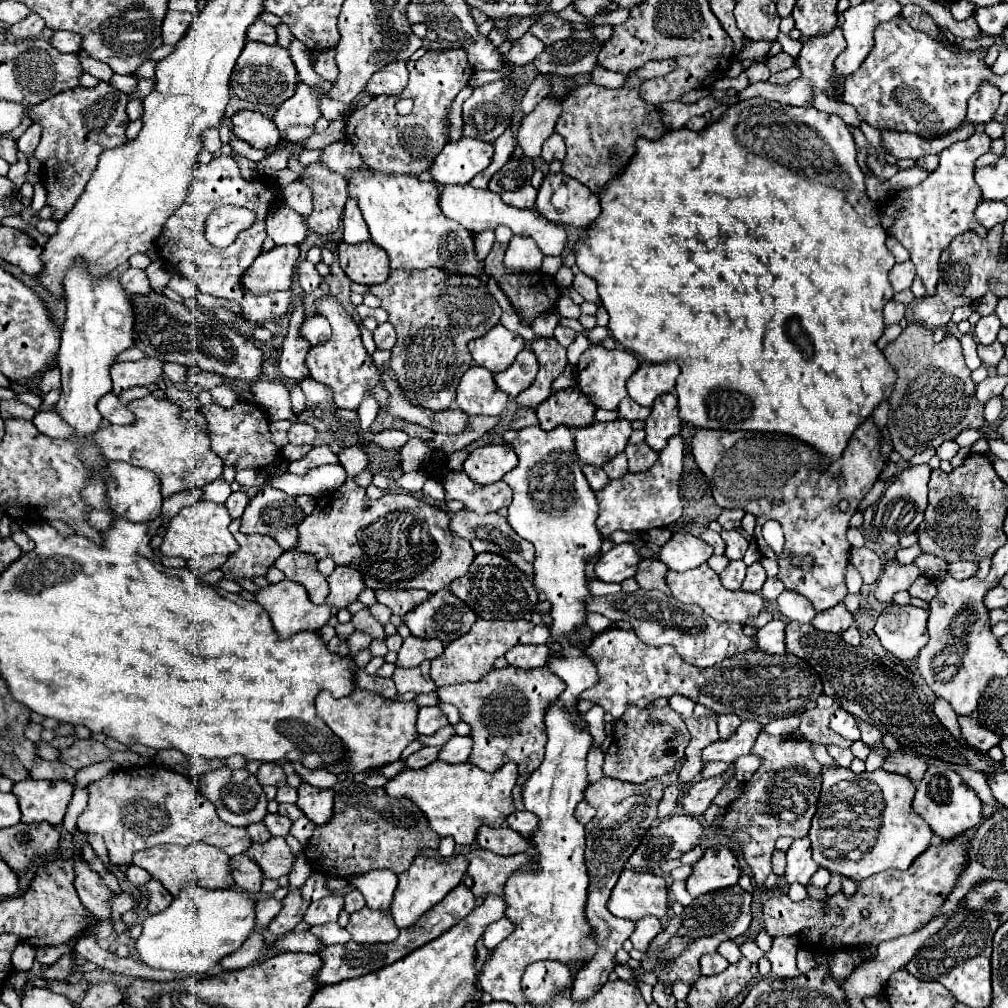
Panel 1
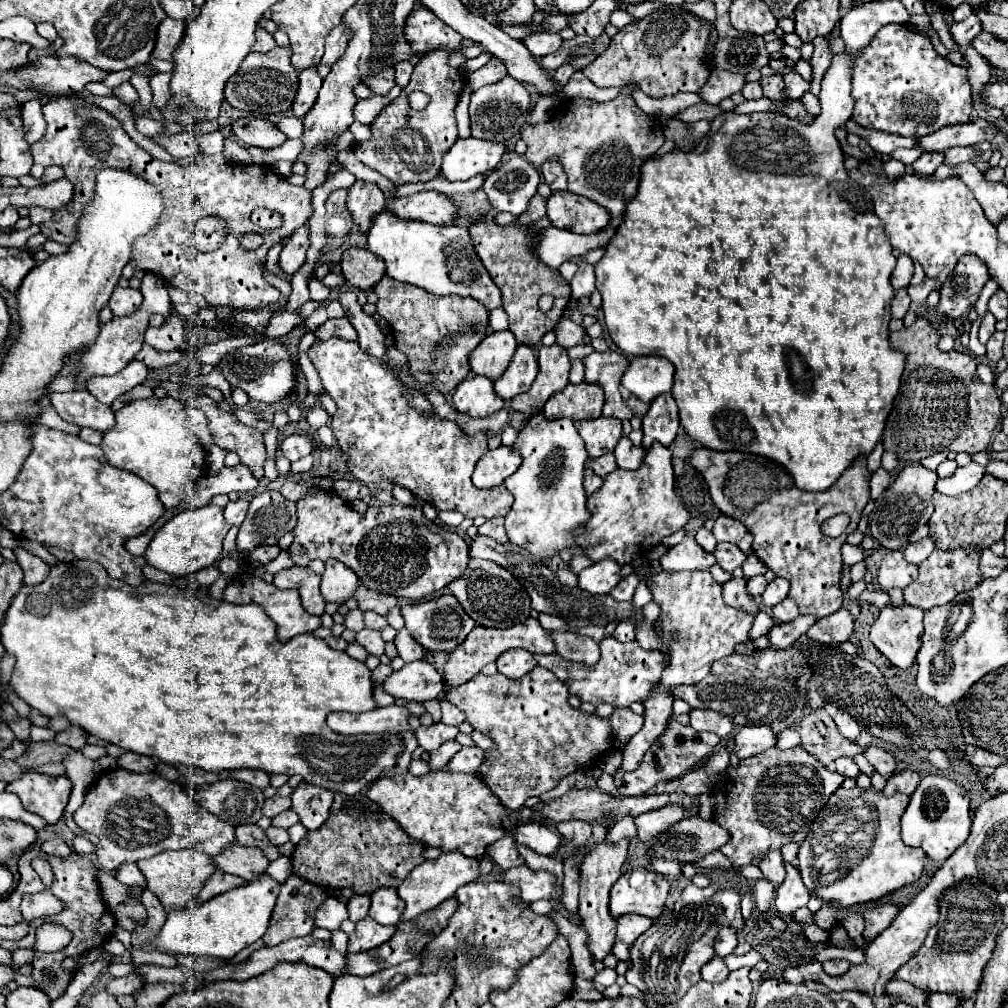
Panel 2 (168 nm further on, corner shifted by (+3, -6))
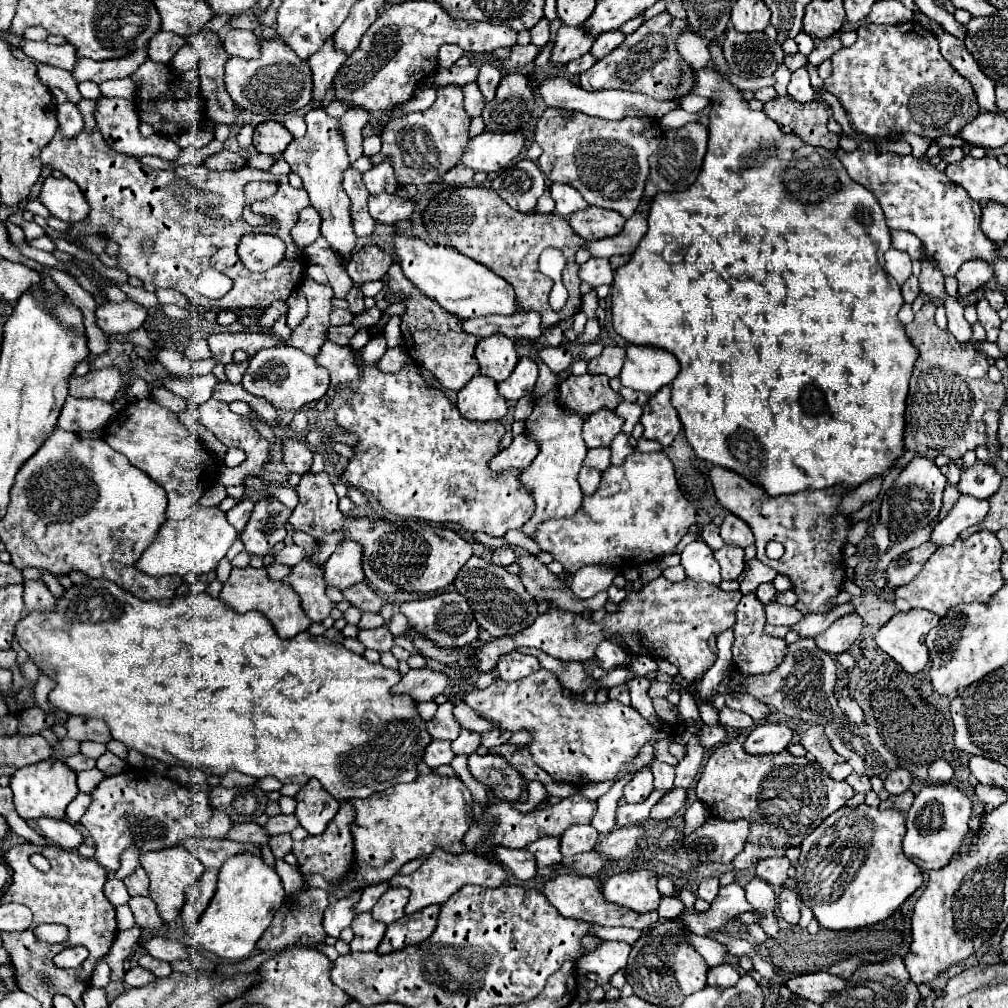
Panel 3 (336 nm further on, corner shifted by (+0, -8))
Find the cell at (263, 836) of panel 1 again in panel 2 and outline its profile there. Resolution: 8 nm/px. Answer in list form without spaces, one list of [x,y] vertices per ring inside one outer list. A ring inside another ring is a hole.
[[[240,825],[240,827],[236,827],[236,841],[238,841],[238,845],[244,845],[244,847],[258,847],[258,849],[262,849],[264,855],[270,861],[280,857],[276,847],[272,847],[272,843],[268,841],[266,833],[258,825]]]

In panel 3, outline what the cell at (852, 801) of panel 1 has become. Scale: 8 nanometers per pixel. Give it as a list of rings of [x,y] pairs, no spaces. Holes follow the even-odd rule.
[[[861,803],[857,807],[843,805],[801,843],[801,855],[797,865],[797,891],[803,903],[813,911],[821,927],[839,931],[879,923],[887,919],[923,883],[921,869],[903,853],[903,835],[905,815],[901,811],[895,811],[893,807],[881,811],[879,807]]]

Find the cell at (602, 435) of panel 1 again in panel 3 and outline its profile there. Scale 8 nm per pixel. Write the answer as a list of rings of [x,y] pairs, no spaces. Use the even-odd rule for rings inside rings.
[[[597,411],[591,413],[583,423],[583,439],[589,449],[609,447],[617,433],[621,433],[623,419],[619,419],[613,411]]]

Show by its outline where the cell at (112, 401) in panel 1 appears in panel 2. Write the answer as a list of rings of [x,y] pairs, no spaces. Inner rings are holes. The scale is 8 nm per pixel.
[[[86,389],[70,393],[50,393],[52,407],[56,413],[74,425],[92,427],[96,431],[108,431],[114,425],[114,411],[110,405],[100,403]]]

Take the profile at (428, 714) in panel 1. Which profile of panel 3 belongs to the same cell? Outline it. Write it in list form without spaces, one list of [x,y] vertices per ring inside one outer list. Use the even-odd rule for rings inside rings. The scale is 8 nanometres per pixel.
[[[433,739],[433,741],[427,745],[425,753],[423,753],[423,763],[425,763],[427,767],[439,767],[439,765],[451,763],[451,759],[453,759],[455,755],[453,755],[453,751],[451,751],[449,745],[451,745],[449,741]]]

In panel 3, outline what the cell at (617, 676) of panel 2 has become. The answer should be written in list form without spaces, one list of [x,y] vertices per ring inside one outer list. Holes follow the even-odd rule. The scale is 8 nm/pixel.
[[[527,649],[529,655],[535,655],[541,663],[543,669],[551,671],[557,675],[557,679],[561,681],[561,685],[577,695],[583,695],[589,687],[593,687],[595,679],[593,677],[585,677],[583,665],[581,663],[571,663],[571,661],[559,661],[555,657],[549,657],[543,651],[535,651],[535,649]]]

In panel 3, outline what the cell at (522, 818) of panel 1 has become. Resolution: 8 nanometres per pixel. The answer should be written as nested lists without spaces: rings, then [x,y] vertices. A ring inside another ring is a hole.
[[[541,837],[535,843],[529,843],[527,849],[535,855],[537,869],[553,867],[553,865],[561,863],[561,859],[563,859],[563,855],[559,851],[559,837]]]

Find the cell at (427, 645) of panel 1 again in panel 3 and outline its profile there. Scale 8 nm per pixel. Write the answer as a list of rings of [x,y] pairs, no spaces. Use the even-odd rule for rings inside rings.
[[[393,603],[393,609],[395,609],[395,615],[393,615],[393,619],[391,619],[391,623],[389,623],[389,631],[393,633],[393,635],[405,635],[407,633],[407,629],[409,629],[409,623],[407,623],[407,617],[403,615],[403,613],[399,613],[399,603]]]

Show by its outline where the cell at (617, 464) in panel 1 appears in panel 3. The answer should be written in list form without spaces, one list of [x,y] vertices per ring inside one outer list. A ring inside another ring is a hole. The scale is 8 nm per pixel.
[[[601,447],[601,449],[591,449],[587,453],[587,459],[585,459],[585,465],[587,467],[593,467],[593,469],[599,469],[599,471],[605,471],[609,465],[611,465],[611,451],[607,447]]]

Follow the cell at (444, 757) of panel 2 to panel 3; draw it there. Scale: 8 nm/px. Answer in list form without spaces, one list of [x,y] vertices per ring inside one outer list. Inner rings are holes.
[[[461,729],[459,737],[451,741],[451,749],[455,755],[471,755],[479,747],[479,733],[471,733],[467,729]]]

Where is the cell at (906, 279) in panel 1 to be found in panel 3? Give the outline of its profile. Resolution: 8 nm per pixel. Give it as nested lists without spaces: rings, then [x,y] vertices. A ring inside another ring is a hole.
[[[889,249],[885,253],[885,269],[891,277],[897,279],[899,285],[903,285],[911,277],[911,257],[903,251]]]

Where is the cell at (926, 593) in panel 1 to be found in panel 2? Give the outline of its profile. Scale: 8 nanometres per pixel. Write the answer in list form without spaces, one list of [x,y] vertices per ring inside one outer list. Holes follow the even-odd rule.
[[[956,547],[952,551],[940,551],[936,549],[932,555],[920,565],[918,569],[918,577],[916,581],[912,581],[906,589],[904,589],[904,601],[912,607],[920,607],[924,611],[936,607],[936,605],[946,605],[950,603],[958,593],[974,589],[982,579],[982,571],[978,569],[980,565],[980,555],[982,549],[974,547],[974,549],[962,549]]]

